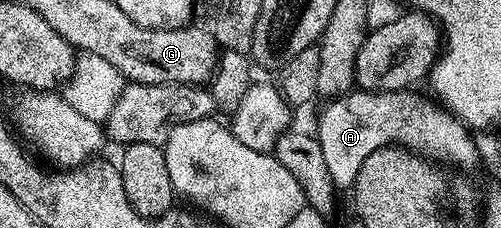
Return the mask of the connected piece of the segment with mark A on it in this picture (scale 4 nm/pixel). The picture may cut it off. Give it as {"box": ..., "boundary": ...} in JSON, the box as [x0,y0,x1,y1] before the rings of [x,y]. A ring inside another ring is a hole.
{"box":[313,90,478,189],"boundary":[[[352,90],[346,96],[326,101],[319,112],[319,121],[313,127],[313,135],[321,146],[321,158],[329,166],[336,189],[350,189],[357,178],[357,170],[369,154],[378,148],[402,146],[418,152],[440,165],[452,164],[455,170],[471,170],[478,158],[475,140],[466,124],[462,124],[446,108],[434,99],[426,100],[415,90],[401,92],[365,92]]]}

